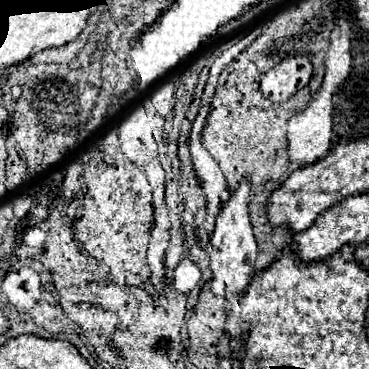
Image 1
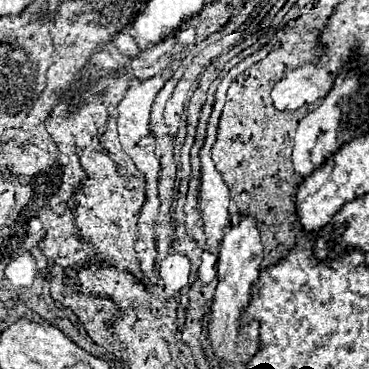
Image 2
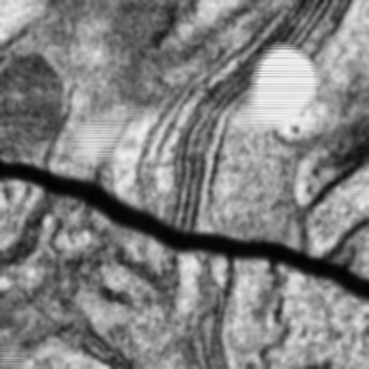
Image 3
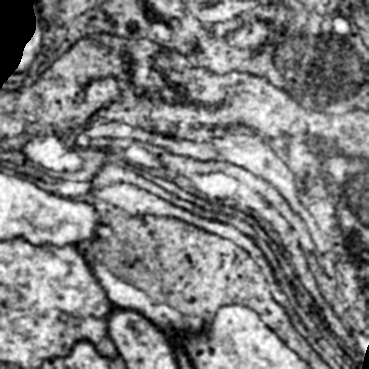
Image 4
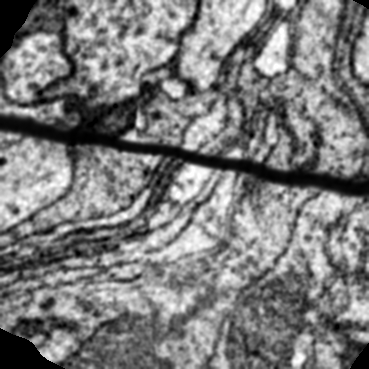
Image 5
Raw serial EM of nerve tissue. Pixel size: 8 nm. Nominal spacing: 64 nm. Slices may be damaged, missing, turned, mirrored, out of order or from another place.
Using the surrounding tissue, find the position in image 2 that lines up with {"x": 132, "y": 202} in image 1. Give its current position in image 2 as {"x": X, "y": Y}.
{"x": 131, "y": 188}

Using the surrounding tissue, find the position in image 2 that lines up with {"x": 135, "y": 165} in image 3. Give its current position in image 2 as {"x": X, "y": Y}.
{"x": 140, "y": 122}

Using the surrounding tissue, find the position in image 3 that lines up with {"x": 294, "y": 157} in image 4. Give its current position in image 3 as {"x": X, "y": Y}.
{"x": 117, "y": 116}

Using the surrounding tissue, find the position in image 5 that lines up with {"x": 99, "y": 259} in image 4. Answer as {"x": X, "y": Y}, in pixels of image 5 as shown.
{"x": 148, "y": 83}

